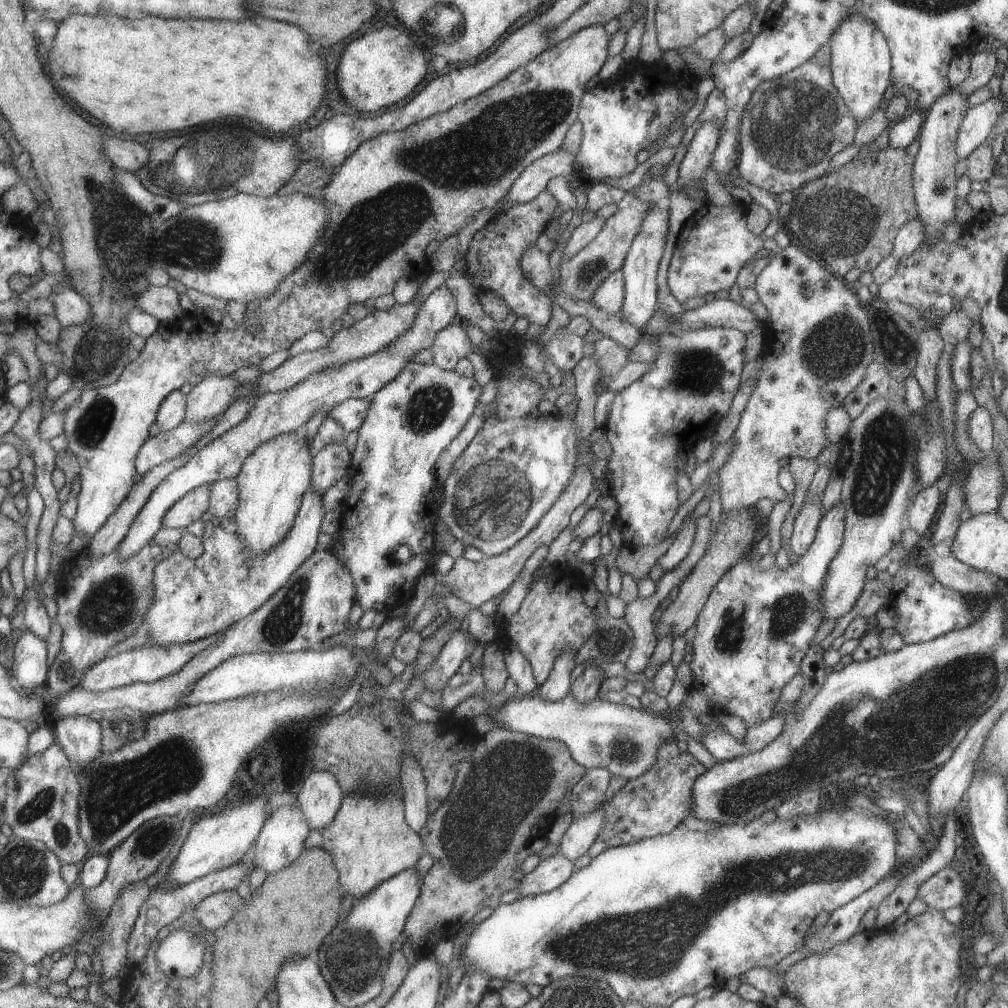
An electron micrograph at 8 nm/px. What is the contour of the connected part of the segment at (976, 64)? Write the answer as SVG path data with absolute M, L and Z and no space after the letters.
M983 49L972 55L969 76L957 85L959 92L970 99L973 90L977 90L977 88L981 88L981 86L985 86L989 82L989 78L993 76L995 63L995 53L991 49Z

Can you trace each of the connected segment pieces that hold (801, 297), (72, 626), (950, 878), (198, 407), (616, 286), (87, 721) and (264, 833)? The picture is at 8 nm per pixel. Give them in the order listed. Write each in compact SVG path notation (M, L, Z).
M791 246L781 248L780 252L771 253L768 262L763 263L760 269L757 271L754 289L757 293L759 301L765 306L767 310L767 320L765 324L765 336L767 340L763 342L763 348L758 356L759 361L759 378L755 380L755 386L751 388L751 394L747 396L747 402L745 402L745 408L741 410L739 414L739 422L735 426L733 432L734 444L732 451L723 465L715 472L718 478L718 495L721 504L721 514L723 512L731 512L735 508L752 508L760 498L769 498L769 500L776 501L785 500L786 493L777 484L777 470L780 459L789 459L793 456L797 458L805 458L805 460L815 459L821 451L829 445L827 442L827 436L825 436L825 416L831 408L842 404L842 400L863 380L863 374L865 374L865 368L869 366L869 363L873 361L874 346L872 342L872 332L870 331L870 325L868 324L868 318L866 310L864 309L864 303L858 298L853 288L847 284L847 282L831 273L829 270L825 270L821 265L821 262L816 262L815 259L809 258L809 253L801 252L797 246Z
M149 540L133 556L127 556L125 560L119 558L117 548L105 556L99 556L99 558L90 556L85 548L74 553L59 565L57 572L55 572L57 581L54 601L57 612L54 622L61 628L62 635L59 652L48 668L46 678L46 684L53 692L62 696L73 687L78 687L79 680L83 678L83 672L87 672L91 666L101 662L105 658L105 654L115 644L140 634L138 631L143 624L143 616L153 602L153 586L151 586L153 569L155 564L163 558L171 556L171 553L166 545L159 546L153 540Z
M949 865L943 866L927 880L923 880L915 890L915 898L925 902L928 908L940 911L960 905L963 896L963 882Z
M206 374L199 384L193 385L185 396L185 414L182 422L199 422L220 416L235 400L238 382L231 376Z
M621 269L614 270L597 286L593 292L589 304L605 312L614 315L620 312L624 297L624 280Z
M89 715L61 717L55 724L55 740L75 770L101 752L100 726Z
M297 803L279 805L274 812L271 812L265 818L265 822L263 822L263 826L261 826L261 830L254 840L253 866L262 869L268 875L285 868L301 854L309 831L309 824L307 824L307 820L305 820L305 816L303 816L303 812Z

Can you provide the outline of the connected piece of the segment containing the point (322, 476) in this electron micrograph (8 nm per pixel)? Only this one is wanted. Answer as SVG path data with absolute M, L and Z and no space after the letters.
M345 440L329 444L329 446L319 445L318 451L313 454L311 490L317 494L323 494L331 488L347 474L350 460L351 453L345 446Z

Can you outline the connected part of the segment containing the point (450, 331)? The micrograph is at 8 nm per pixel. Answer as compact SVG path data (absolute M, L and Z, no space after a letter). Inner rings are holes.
M459 321L449 323L439 330L430 346L432 364L446 371L453 371L455 363L471 352L471 340Z

